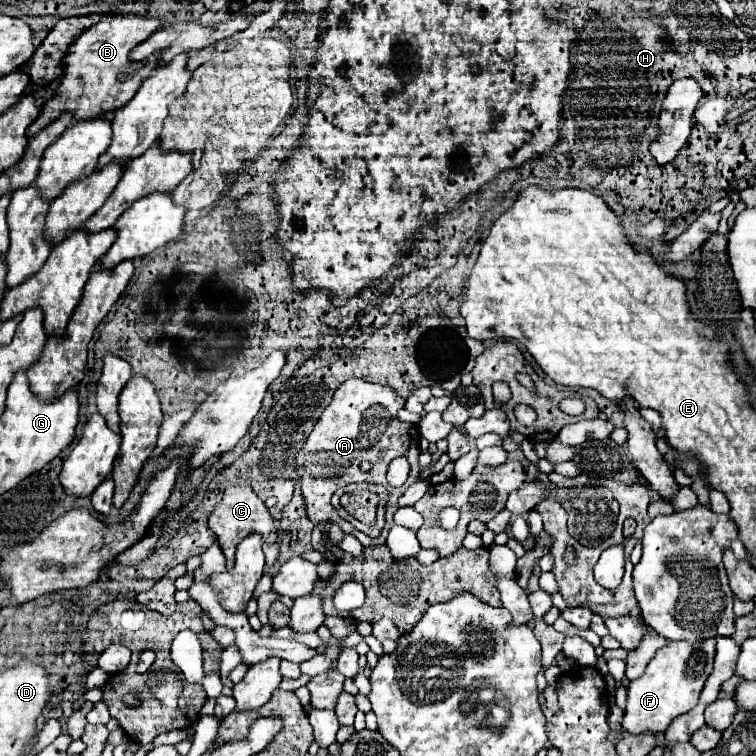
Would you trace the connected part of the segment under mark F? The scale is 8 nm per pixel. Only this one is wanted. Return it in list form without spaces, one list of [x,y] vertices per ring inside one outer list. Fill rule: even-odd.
[[[702,638],[698,642],[668,642],[656,652],[648,662],[644,674],[630,682],[628,686],[628,704],[622,720],[622,728],[632,734],[640,730],[650,730],[654,734],[664,732],[674,718],[692,710],[698,702],[702,686],[712,672],[716,656],[716,638]]]

